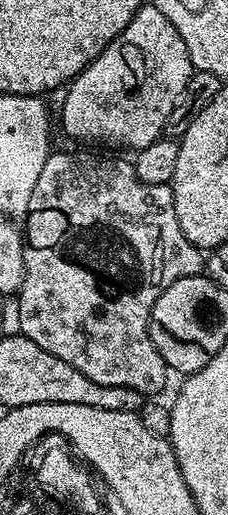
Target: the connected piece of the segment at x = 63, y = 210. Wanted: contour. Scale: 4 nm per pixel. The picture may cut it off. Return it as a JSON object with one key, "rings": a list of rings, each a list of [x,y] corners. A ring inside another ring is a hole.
{"rings":[[[51,151],[44,162],[44,170],[40,170],[40,182],[36,182],[36,190],[32,190],[32,202],[28,202],[28,211],[24,217],[24,274],[22,286],[16,293],[20,306],[20,333],[26,336],[40,350],[48,350],[48,354],[56,354],[56,358],[64,358],[68,366],[76,366],[80,374],[88,374],[92,382],[100,382],[100,386],[128,386],[128,390],[136,390],[144,398],[154,396],[166,384],[168,369],[164,358],[160,358],[160,350],[150,337],[150,315],[152,306],[156,306],[156,298],[172,286],[179,278],[197,276],[204,268],[204,252],[188,238],[184,238],[184,230],[180,230],[180,222],[176,218],[174,190],[170,184],[145,184],[134,172],[133,163],[129,159],[117,160],[114,156],[97,156],[94,152],[58,152]]]}

